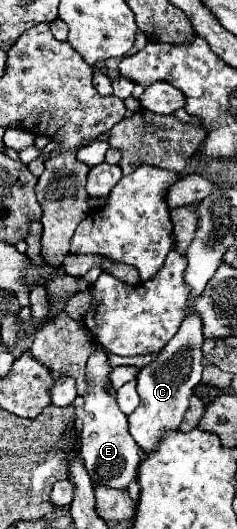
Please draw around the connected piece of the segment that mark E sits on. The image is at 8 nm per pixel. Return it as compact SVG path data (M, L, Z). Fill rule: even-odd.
M103 346L89 356L87 362L87 390L83 394L83 420L81 420L81 448L79 456L89 470L89 476L95 484L111 486L111 488L127 488L131 480L137 478L137 466L145 458L137 442L127 428L127 416L119 410L115 396L109 392L109 354Z

